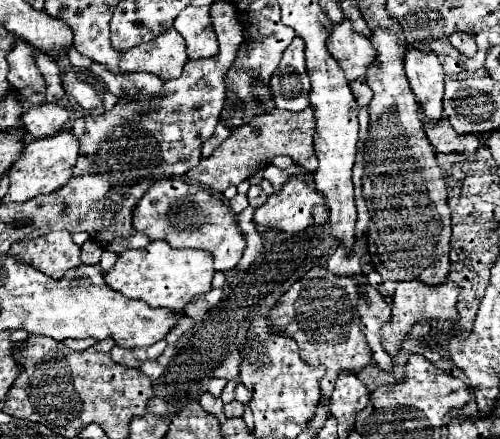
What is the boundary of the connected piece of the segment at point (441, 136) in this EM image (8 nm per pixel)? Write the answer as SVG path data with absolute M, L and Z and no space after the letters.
M443 118L439 122L439 126L429 126L429 122L425 122L425 132L427 138L431 142L431 146L439 152L439 154L473 154L479 146L477 136L467 134L467 136L459 136L453 126L447 122L447 118Z

